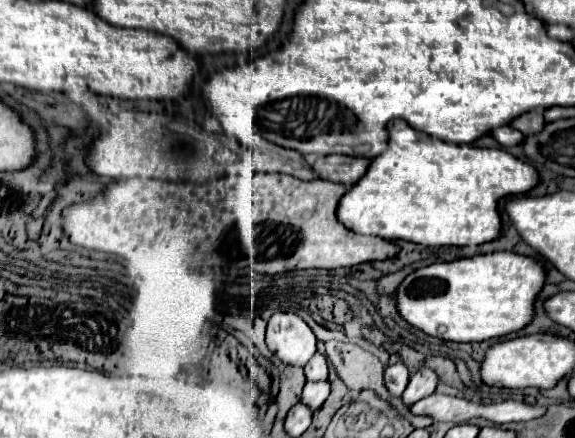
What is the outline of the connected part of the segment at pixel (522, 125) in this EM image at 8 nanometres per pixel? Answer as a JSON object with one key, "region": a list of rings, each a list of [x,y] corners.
{"region":[[[529,110],[529,112],[525,112],[525,114],[517,116],[517,118],[513,118],[509,126],[517,128],[517,130],[523,132],[523,134],[533,134],[533,132],[541,130],[543,124],[545,124],[545,120],[543,120],[541,110]]]}

